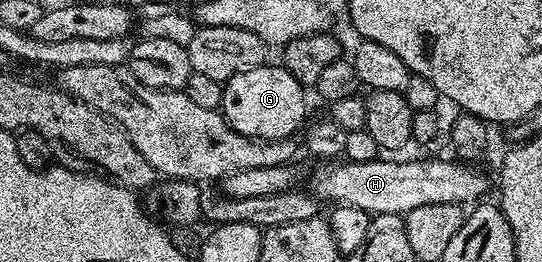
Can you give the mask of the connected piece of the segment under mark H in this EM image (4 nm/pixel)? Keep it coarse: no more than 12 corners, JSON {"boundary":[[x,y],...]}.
{"boundary":[[450,160],[338,162],[312,188],[367,214],[466,206],[486,176]]}

